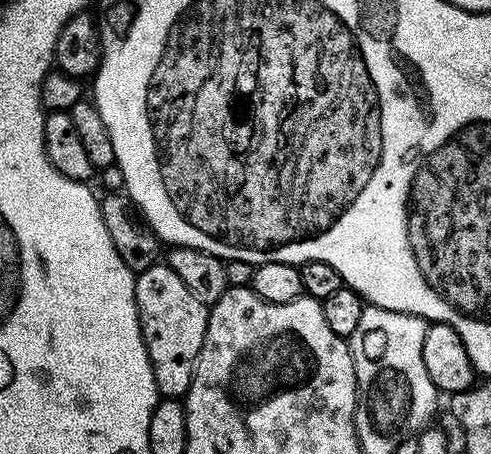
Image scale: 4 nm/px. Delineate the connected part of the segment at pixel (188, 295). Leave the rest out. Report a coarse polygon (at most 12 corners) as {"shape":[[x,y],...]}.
{"shape":[[165,264],[135,280],[156,391],[182,399],[209,308]]}

